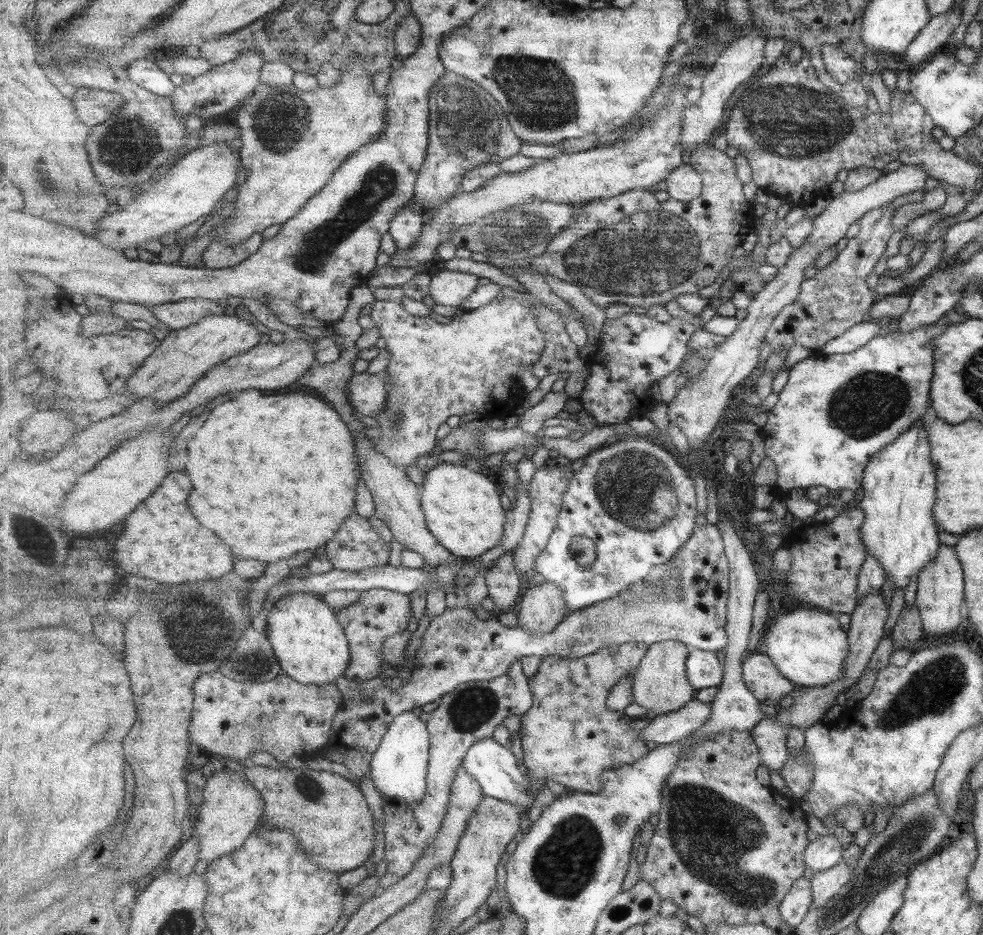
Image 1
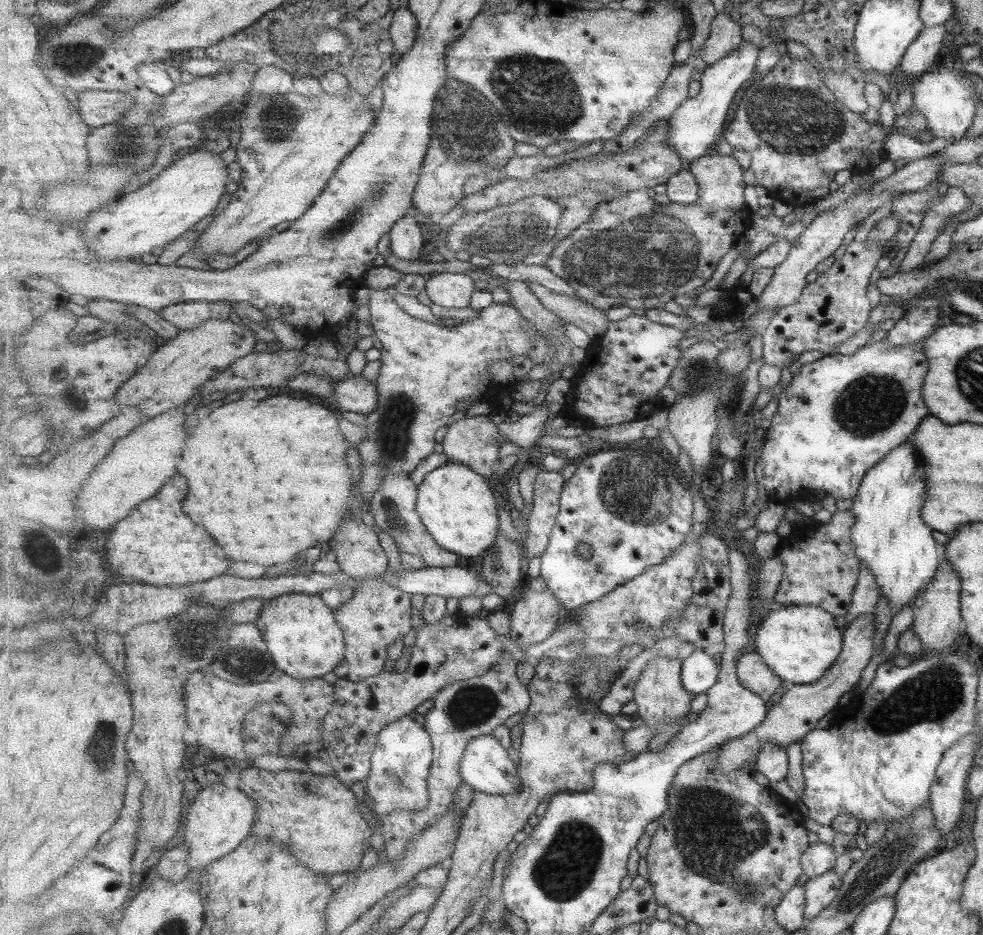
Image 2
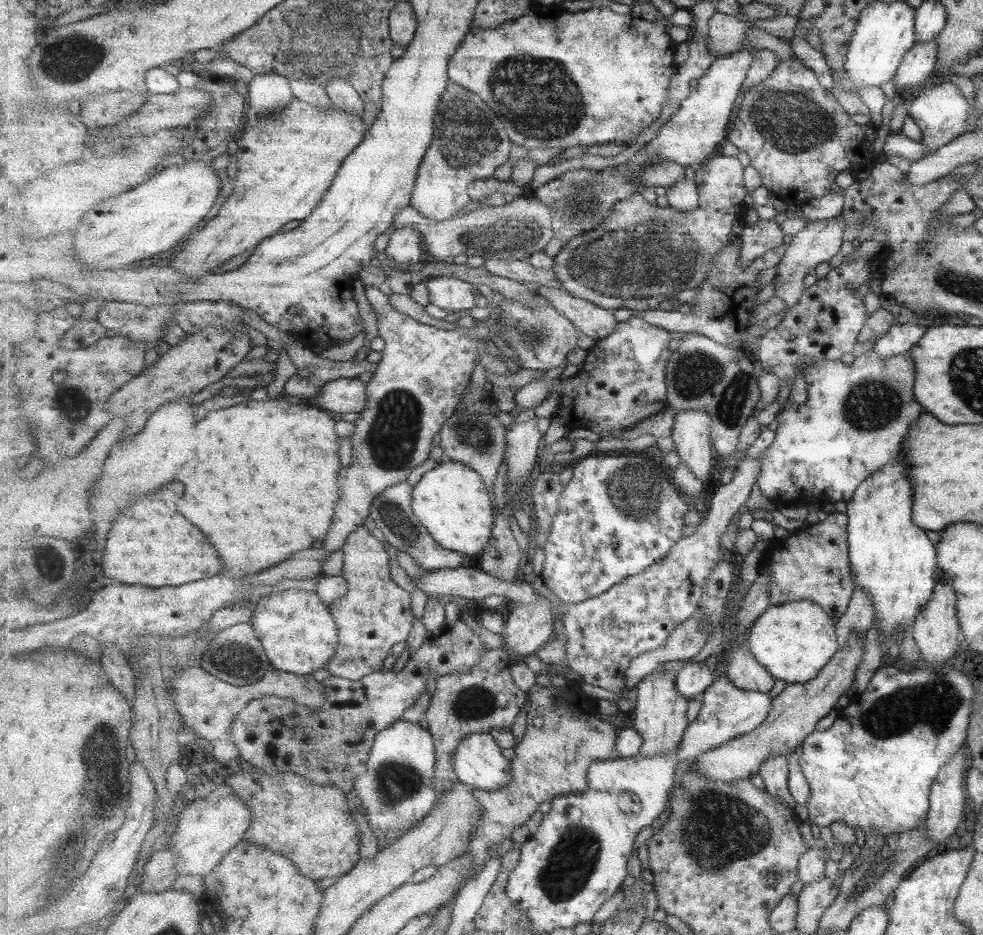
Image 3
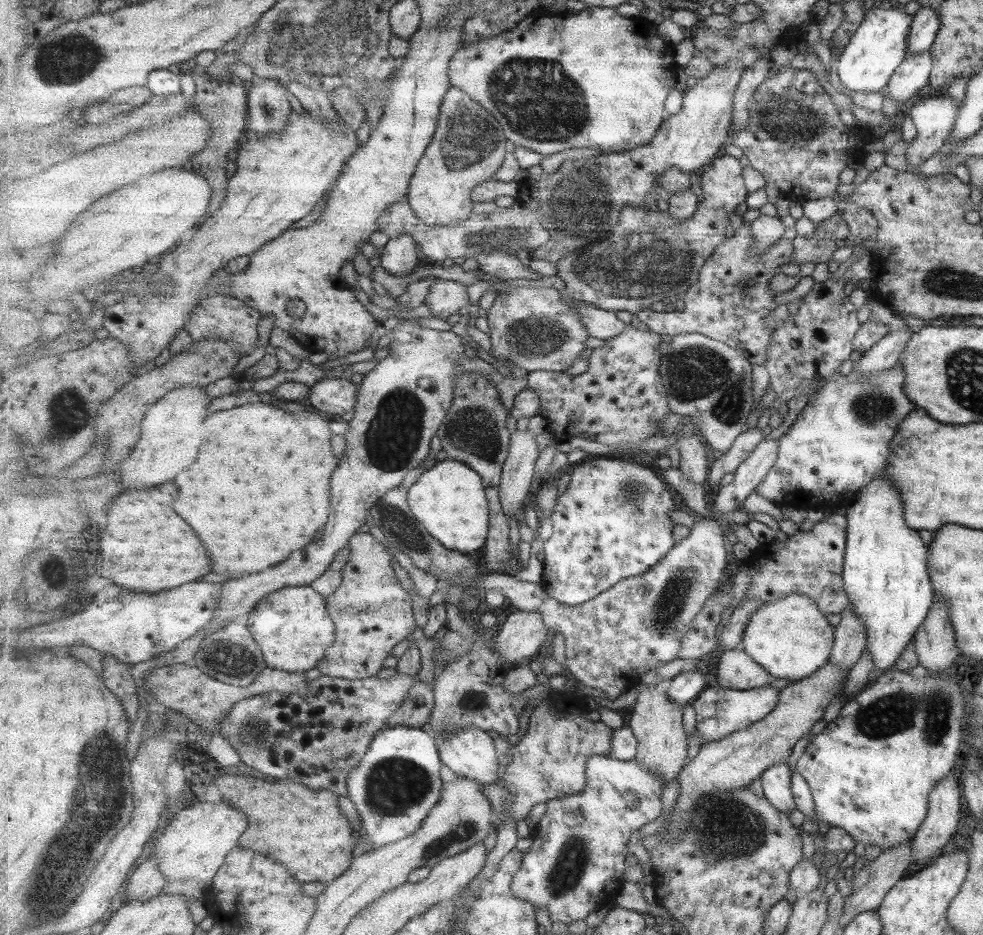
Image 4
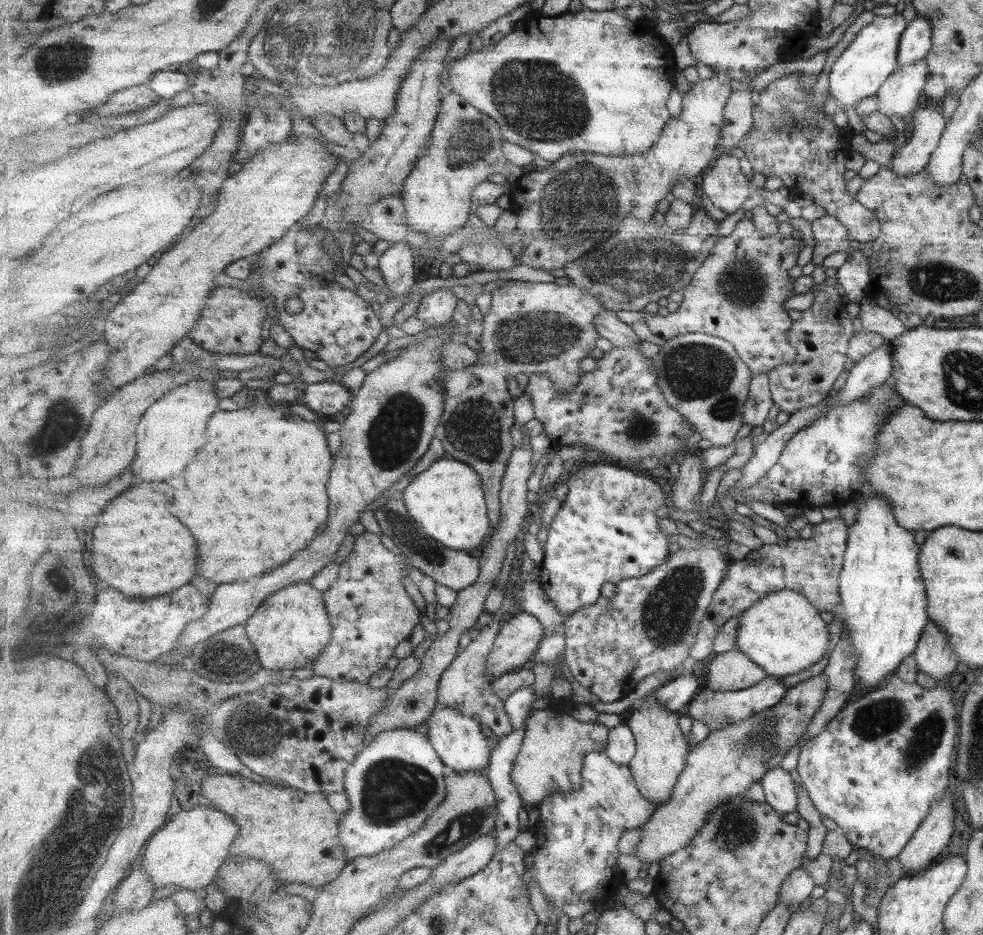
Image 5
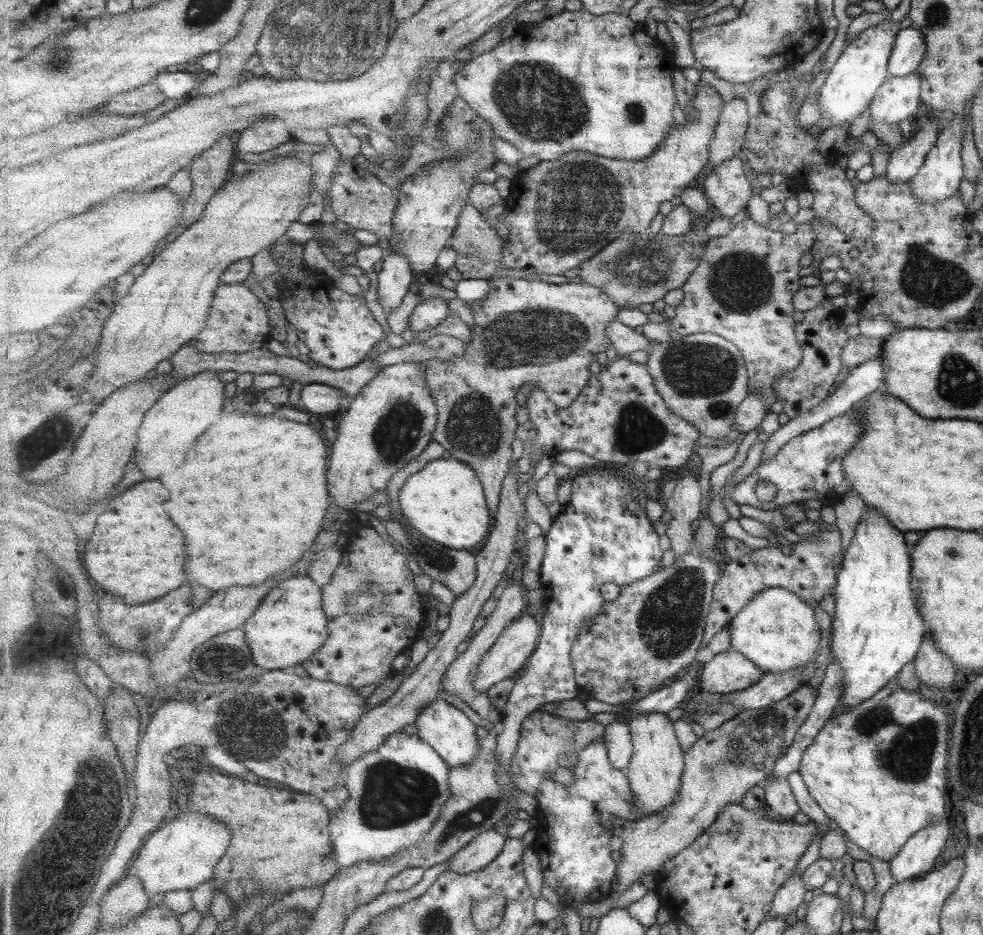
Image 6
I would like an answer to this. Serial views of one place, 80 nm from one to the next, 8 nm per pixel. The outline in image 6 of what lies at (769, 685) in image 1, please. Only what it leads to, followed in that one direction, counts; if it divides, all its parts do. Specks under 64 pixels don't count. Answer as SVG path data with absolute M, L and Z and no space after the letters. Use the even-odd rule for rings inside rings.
M730 649L701 666L700 687L702 691L730 695L757 684L764 675L758 664Z

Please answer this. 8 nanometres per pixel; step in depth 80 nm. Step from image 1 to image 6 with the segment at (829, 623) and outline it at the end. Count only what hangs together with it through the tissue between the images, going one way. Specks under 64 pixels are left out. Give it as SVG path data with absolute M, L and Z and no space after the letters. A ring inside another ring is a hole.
M785 588L759 593L729 624L732 649L741 652L766 673L779 673L814 662L819 650L819 626L807 601Z

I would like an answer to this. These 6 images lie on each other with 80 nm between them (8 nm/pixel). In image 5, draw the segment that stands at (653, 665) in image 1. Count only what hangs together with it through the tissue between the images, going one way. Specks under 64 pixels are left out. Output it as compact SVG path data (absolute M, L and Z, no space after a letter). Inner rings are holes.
M651 691L631 709L627 724L636 736L636 757L629 766L634 772L639 792L657 806L669 802L679 777L688 765L689 742L679 726L680 714L660 703L655 692Z

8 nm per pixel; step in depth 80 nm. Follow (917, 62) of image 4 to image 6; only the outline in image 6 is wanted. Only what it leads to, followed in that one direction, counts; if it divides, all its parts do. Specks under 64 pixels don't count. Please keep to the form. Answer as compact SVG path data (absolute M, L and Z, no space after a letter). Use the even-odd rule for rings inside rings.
M916 70L909 72L907 76L897 76L897 78L887 78L869 105L869 121L885 121L888 123L898 123L903 119L911 120L919 106L919 74Z

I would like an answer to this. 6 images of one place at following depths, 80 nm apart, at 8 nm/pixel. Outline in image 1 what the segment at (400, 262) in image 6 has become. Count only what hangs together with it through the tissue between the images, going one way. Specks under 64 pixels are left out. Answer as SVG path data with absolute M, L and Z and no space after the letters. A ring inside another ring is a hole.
M405 207L391 221L390 234L399 249L408 249L415 246L421 231L424 229L423 216L417 209Z

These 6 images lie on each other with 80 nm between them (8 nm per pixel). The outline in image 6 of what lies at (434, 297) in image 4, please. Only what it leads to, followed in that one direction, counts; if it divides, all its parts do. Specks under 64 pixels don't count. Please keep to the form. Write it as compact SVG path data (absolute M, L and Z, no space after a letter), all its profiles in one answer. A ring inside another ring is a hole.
M446 298L425 299L417 306L409 319L410 330L415 333L431 330L431 328L441 325L449 317L449 313L449 304Z

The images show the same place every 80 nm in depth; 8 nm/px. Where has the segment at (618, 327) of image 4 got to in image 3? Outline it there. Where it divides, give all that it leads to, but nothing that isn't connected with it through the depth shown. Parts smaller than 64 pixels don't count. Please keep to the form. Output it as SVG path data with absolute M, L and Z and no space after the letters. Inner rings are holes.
M541 285L537 290L540 296L544 296L551 307L559 311L561 315L567 317L583 334L595 340L607 338L617 328L618 322L613 316L613 312L608 309L600 308L588 300L573 296L567 289L553 288Z

